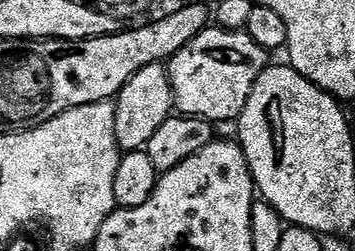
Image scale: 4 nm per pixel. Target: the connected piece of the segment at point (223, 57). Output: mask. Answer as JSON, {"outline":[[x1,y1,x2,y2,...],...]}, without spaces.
{"outline":[[209,26,189,46,177,50,177,54,166,65,171,79,171,89,175,99,175,108,182,115,198,116,201,120,218,122,218,120,238,121,245,110,245,102,249,102,249,94,257,82,257,78,269,67,269,53,253,38,249,38,247,31,231,31,220,26]]}

